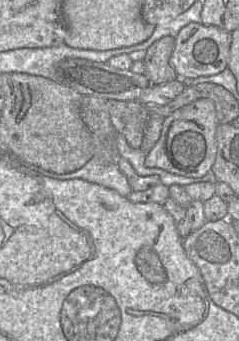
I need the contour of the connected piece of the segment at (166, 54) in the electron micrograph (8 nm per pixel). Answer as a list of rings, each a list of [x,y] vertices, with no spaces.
[[[165,36],[154,42],[146,50],[144,75],[153,85],[165,84],[178,78],[170,63],[174,39],[172,36]]]

